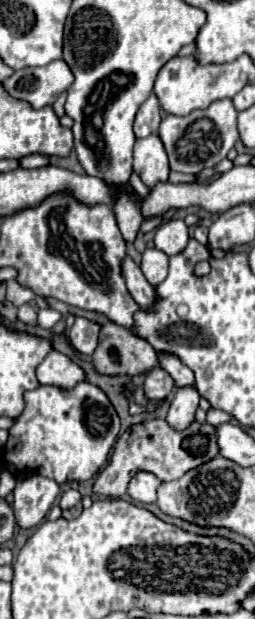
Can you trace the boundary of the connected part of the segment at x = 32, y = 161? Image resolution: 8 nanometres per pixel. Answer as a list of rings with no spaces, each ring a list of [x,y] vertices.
[[[32,154],[32,156],[26,156],[20,160],[20,164],[24,168],[42,168],[42,166],[48,166],[50,160],[46,156],[38,156],[38,154]]]

